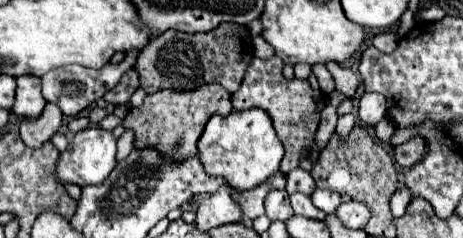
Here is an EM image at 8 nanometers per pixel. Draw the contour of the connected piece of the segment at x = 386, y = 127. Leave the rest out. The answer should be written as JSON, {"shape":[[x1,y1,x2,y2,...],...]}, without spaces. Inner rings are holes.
{"shape":[[383,118,377,126,375,126,375,136,381,140,381,142,389,142,391,136,395,132,395,126,393,122,389,122,389,118]]}

